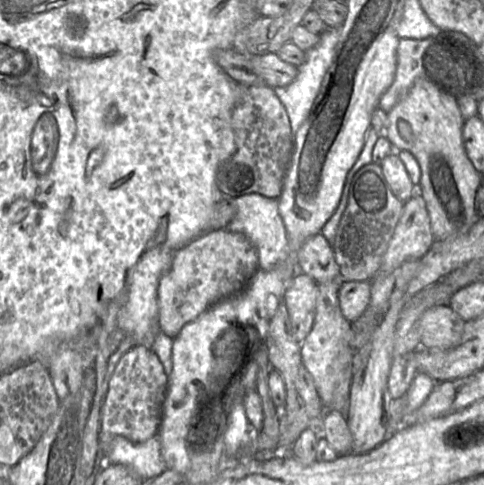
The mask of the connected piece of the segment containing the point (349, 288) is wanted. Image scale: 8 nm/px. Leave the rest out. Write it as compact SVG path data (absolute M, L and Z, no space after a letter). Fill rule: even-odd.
M343 281L338 288L339 305L343 316L356 321L367 309L370 301L371 281Z

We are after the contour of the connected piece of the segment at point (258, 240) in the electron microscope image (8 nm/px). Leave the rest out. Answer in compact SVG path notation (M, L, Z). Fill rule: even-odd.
M257 193L242 196L227 196L234 208L234 216L227 226L234 232L244 234L257 250L259 267L263 270L271 270L285 261L289 256L286 228L278 210L278 198L265 197Z

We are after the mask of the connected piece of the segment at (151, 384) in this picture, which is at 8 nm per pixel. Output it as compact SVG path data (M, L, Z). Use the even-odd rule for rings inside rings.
M135 346L121 357L109 381L102 413L99 443L103 465L108 463L107 455L114 437L122 436L134 443L142 443L158 433L167 387L168 376L157 354L150 348Z

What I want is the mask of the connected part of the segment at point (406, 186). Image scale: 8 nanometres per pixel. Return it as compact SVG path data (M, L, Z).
M394 151L386 156L380 166L394 195L403 203L408 201L414 195L416 186L412 183L398 153Z

